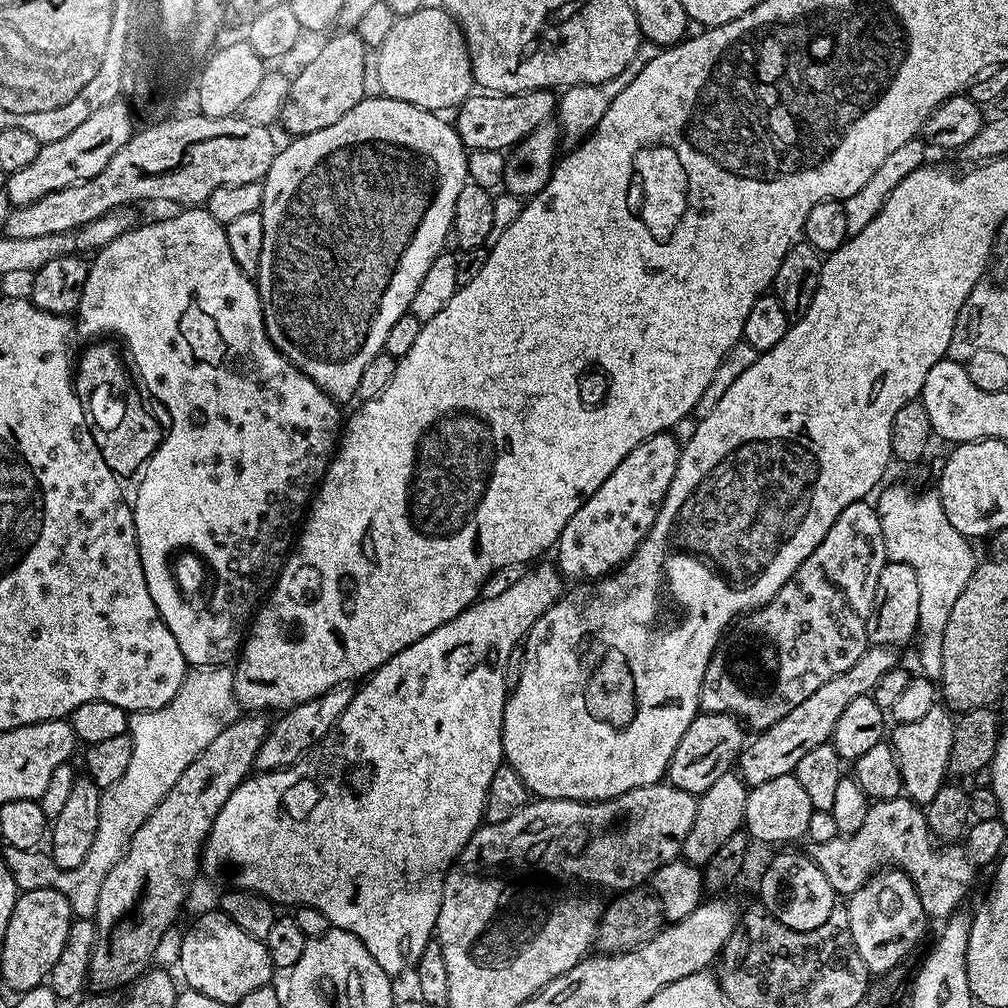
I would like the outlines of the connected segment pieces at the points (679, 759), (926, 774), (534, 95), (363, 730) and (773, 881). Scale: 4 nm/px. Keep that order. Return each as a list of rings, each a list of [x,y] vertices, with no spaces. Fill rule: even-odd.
[[[700,712],[694,722],[690,722],[686,734],[682,734],[682,742],[678,742],[678,750],[674,750],[674,758],[670,758],[667,783],[693,794],[710,790],[710,786],[714,786],[714,782],[718,782],[718,778],[739,761],[746,743],[744,732],[745,725],[728,712]]]
[[[937,702],[930,706],[930,711],[923,718],[896,724],[893,732],[891,729],[890,743],[902,774],[903,795],[918,805],[927,806],[934,802],[934,794],[938,794],[940,787],[949,779],[948,763],[955,725],[953,713],[943,703]]]
[[[541,90],[539,92],[515,92],[512,96],[503,94],[471,94],[459,107],[455,109],[454,127],[460,135],[460,141],[465,148],[471,150],[481,148],[482,150],[511,150],[525,140],[538,126],[549,123],[558,112],[558,96],[555,91]]]
[[[552,562],[539,564],[529,567],[525,571],[529,572],[525,576],[524,573],[519,575],[506,590],[477,599],[476,603],[470,605],[462,614],[438,626],[438,630],[426,634],[426,638],[394,654],[394,658],[387,660],[377,672],[373,672],[356,688],[350,706],[346,706],[346,710],[340,715],[338,730],[329,732],[323,740],[309,748],[301,760],[289,764],[287,768],[257,771],[243,780],[234,790],[234,794],[226,798],[226,806],[218,810],[218,818],[214,818],[214,826],[207,842],[204,843],[203,871],[212,876],[221,872],[236,883],[233,885],[237,889],[255,892],[256,895],[263,896],[277,905],[292,904],[291,906],[322,910],[331,927],[341,928],[357,936],[366,946],[366,950],[374,954],[374,962],[378,962],[378,966],[382,966],[382,970],[386,970],[390,977],[399,978],[407,968],[408,971],[415,969],[418,958],[422,958],[422,950],[426,950],[428,943],[434,939],[436,919],[444,893],[444,878],[462,849],[468,845],[468,839],[481,827],[486,806],[486,790],[490,790],[494,770],[498,770],[498,766],[505,763],[502,718],[504,702],[510,691],[504,681],[506,660],[511,650],[527,637],[534,622],[538,622],[538,618],[542,618],[542,614],[546,614],[546,610],[550,610],[550,606],[554,606],[566,591],[566,580],[559,567]]]
[[[780,850],[776,857],[768,864],[768,869],[764,872],[764,877],[760,880],[760,896],[765,908],[771,912],[772,917],[778,922],[782,922],[788,928],[794,930],[814,930],[814,926],[822,926],[822,922],[826,922],[826,918],[830,918],[832,909],[837,907],[838,893],[832,889],[830,882],[826,878],[826,874],[822,874],[822,870],[818,870],[818,866],[813,862],[807,854],[800,852],[784,852],[788,850]]]

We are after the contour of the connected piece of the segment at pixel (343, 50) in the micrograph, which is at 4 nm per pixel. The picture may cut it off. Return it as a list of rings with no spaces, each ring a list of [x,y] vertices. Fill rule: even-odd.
[[[340,30],[337,36],[329,35],[324,45],[316,52],[316,57],[290,80],[288,90],[288,101],[284,104],[284,109],[280,111],[279,123],[284,124],[284,128],[289,133],[289,137],[295,138],[305,136],[314,130],[322,130],[326,126],[334,126],[342,114],[350,114],[354,106],[358,106],[360,100],[365,99],[363,94],[363,79],[365,77],[366,60],[370,57],[370,49],[362,42],[362,38],[355,30]]]

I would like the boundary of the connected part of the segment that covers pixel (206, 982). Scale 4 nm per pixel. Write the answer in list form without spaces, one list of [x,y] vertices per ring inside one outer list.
[[[219,910],[204,912],[183,933],[181,958],[178,972],[189,989],[206,994],[206,998],[218,998],[218,1002],[226,1002],[235,1006],[250,990],[258,990],[258,986],[269,983],[274,969],[268,947],[262,940],[255,940],[242,926],[234,926],[228,915]]]

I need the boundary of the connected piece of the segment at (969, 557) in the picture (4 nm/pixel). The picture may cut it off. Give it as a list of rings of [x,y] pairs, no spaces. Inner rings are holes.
[[[890,486],[882,492],[877,495],[875,509],[882,526],[885,559],[889,563],[902,562],[910,566],[918,577],[918,660],[921,675],[936,682],[942,674],[942,631],[954,603],[958,602],[963,587],[976,569],[978,558],[974,556],[971,541],[956,531],[946,518],[935,491],[914,497],[904,486]]]

